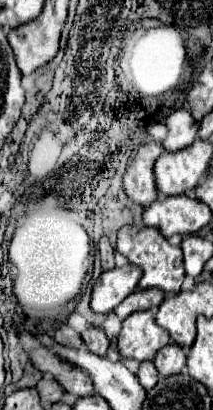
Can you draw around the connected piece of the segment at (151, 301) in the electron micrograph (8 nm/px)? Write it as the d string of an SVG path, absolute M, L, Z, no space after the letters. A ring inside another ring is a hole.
M134 291L114 309L114 313L118 315L118 319L126 319L128 315L132 315L136 311L158 307L162 303L162 299L164 299L164 295L160 291Z

